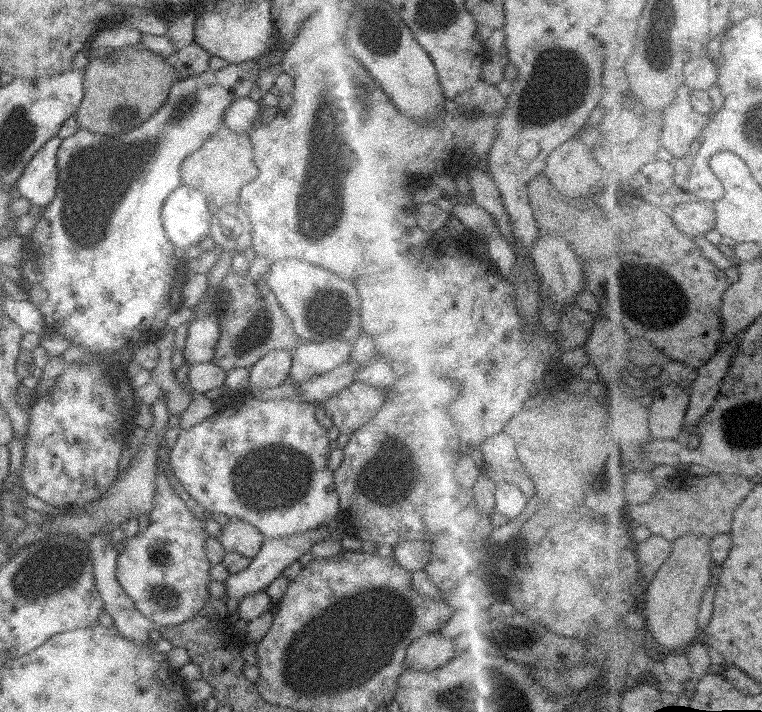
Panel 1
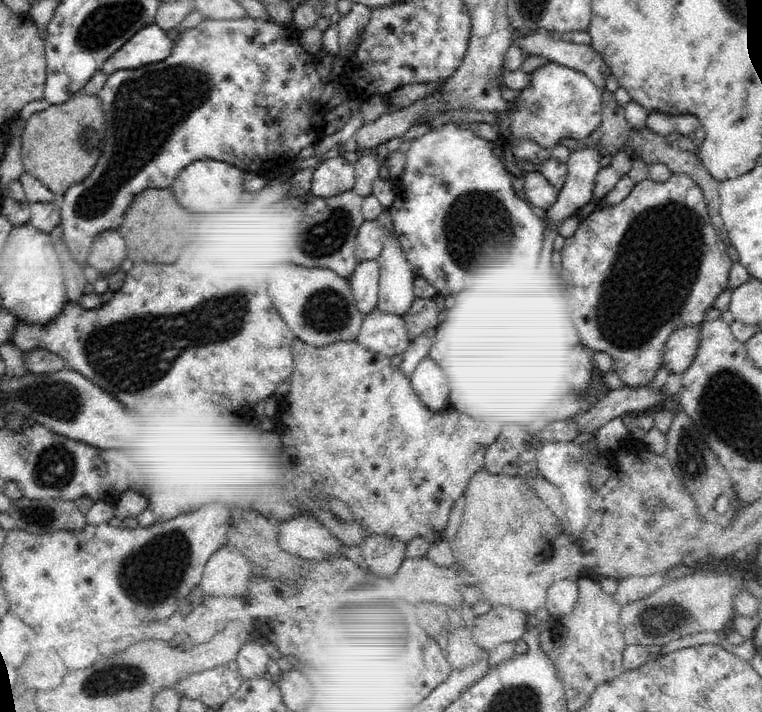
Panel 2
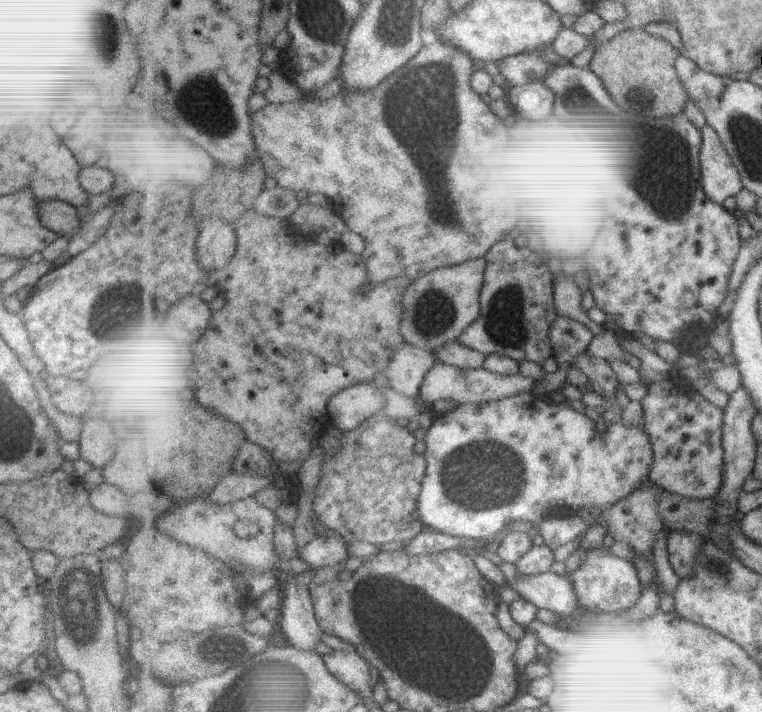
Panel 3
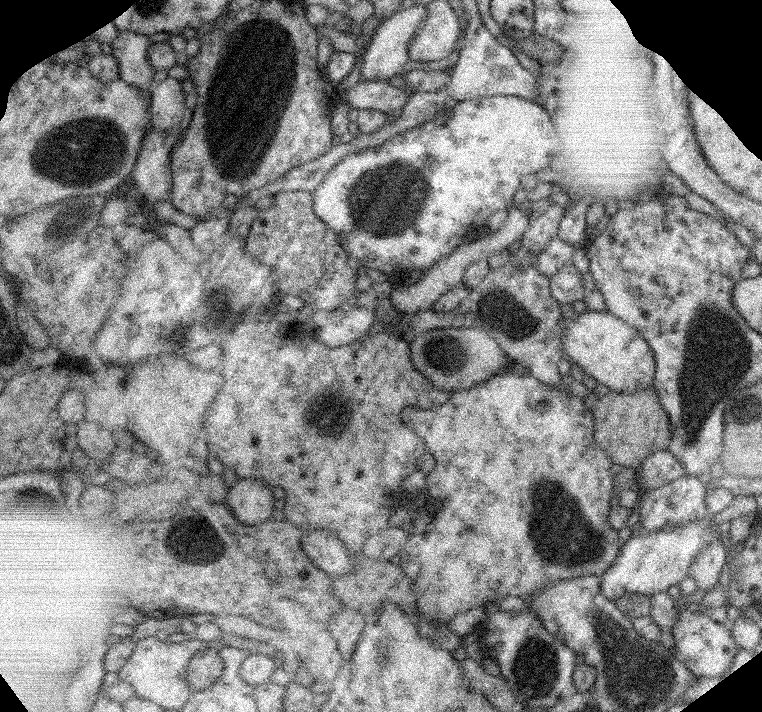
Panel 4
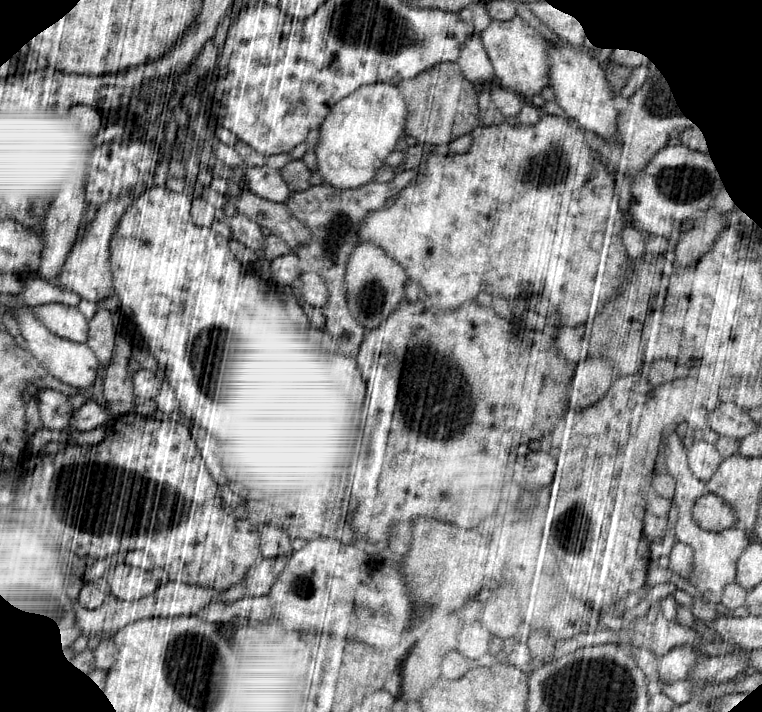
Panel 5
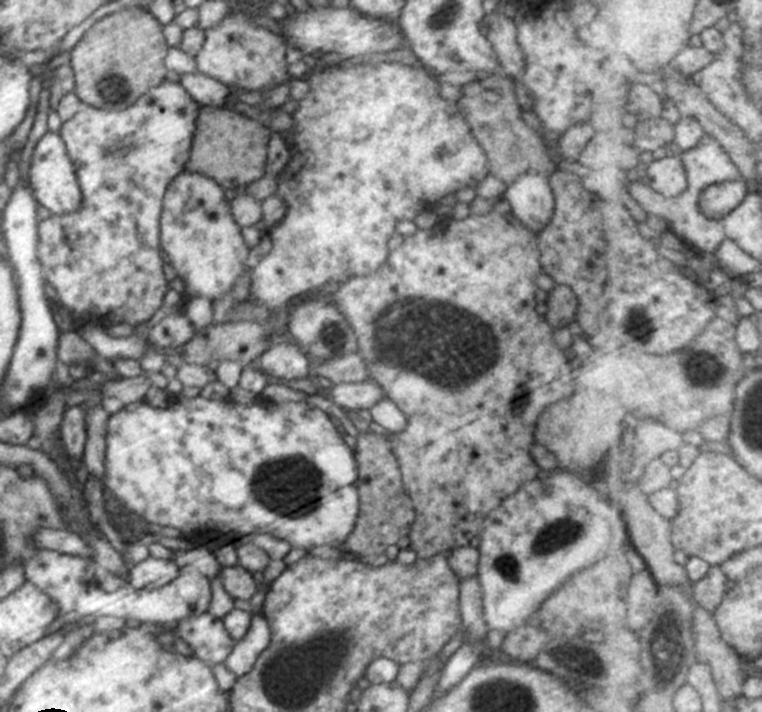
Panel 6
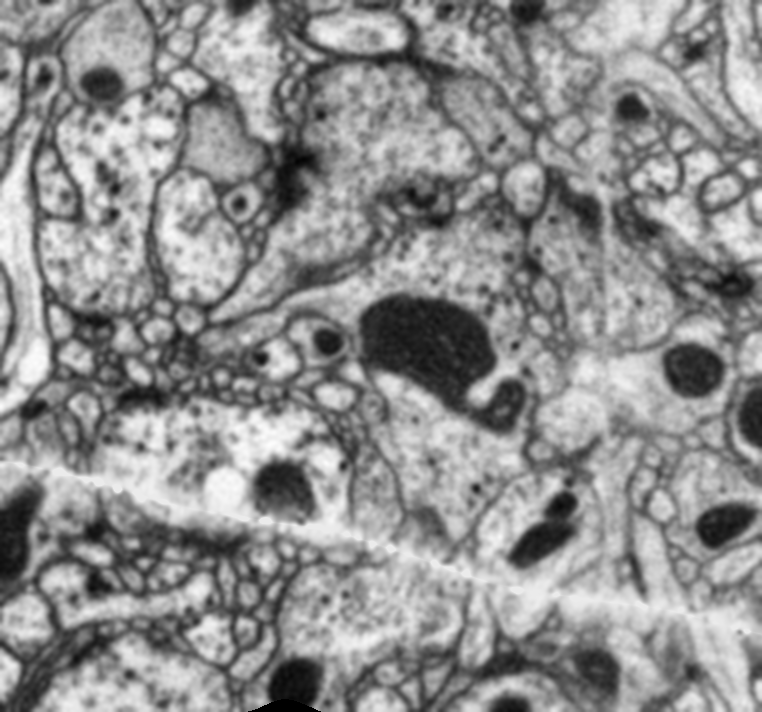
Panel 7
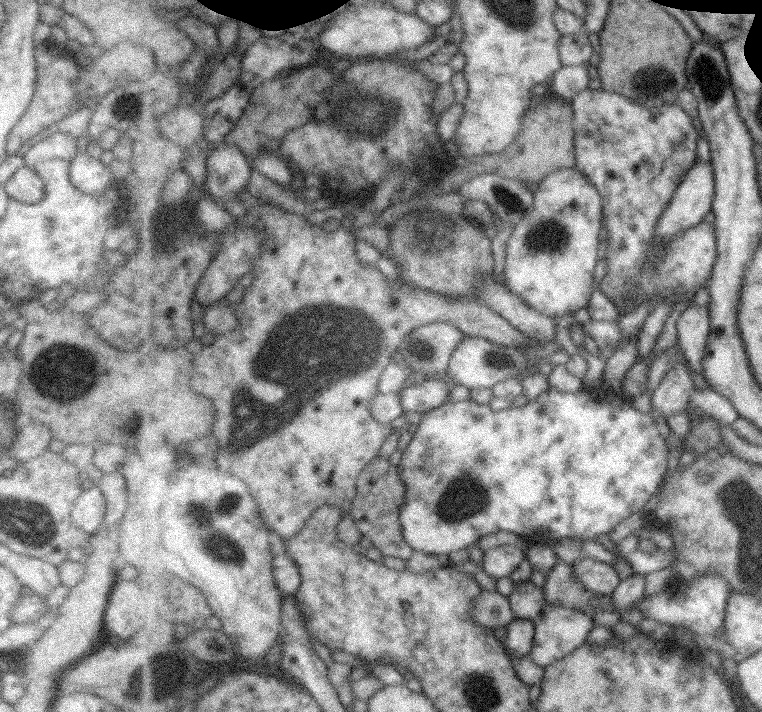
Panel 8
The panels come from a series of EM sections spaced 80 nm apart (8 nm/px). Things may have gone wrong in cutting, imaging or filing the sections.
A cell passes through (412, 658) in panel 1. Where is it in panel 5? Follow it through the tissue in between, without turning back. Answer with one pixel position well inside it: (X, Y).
(126, 582)

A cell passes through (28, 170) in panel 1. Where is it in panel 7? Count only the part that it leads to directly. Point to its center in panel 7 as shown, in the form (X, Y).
(57, 196)

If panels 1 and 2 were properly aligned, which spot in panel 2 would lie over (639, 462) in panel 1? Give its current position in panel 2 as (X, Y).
(534, 595)

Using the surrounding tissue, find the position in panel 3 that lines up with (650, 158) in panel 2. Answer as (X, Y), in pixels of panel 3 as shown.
(533, 654)

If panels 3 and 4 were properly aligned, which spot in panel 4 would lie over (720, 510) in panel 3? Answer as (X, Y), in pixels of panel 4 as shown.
(563, 30)

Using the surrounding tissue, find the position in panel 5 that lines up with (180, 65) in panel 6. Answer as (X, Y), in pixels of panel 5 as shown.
(474, 15)

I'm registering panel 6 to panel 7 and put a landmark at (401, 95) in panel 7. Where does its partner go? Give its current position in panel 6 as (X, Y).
(409, 97)

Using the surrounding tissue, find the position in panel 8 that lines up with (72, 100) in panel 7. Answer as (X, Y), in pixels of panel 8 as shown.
(681, 102)

